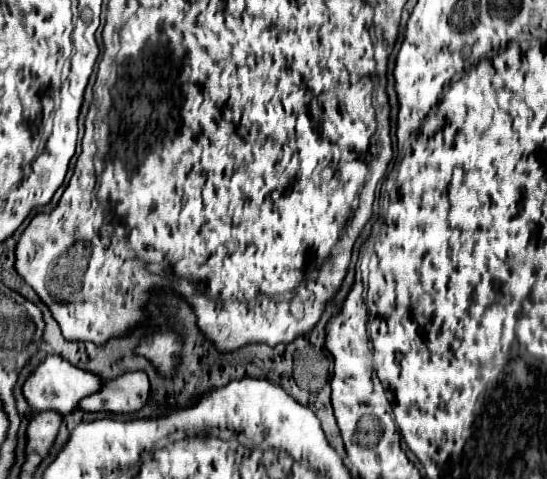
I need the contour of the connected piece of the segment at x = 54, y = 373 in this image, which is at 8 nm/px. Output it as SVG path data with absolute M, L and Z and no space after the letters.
M47 356L31 372L31 376L25 380L25 384L23 384L23 396L25 396L27 404L29 404L29 408L35 406L35 410L55 410L59 414L69 414L69 412L73 412L77 408L77 404L85 396L97 392L101 388L101 384L103 382L101 382L99 376L81 370L81 368L69 364L67 360L59 358L59 356Z

